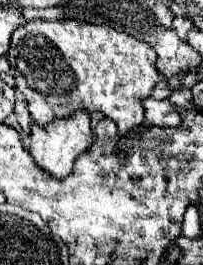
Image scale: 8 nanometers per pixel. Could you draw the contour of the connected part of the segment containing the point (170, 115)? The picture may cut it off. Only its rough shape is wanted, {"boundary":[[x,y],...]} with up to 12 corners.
{"boundary":[[147,98],[145,122],[167,128],[181,124],[179,110],[167,98]]}

